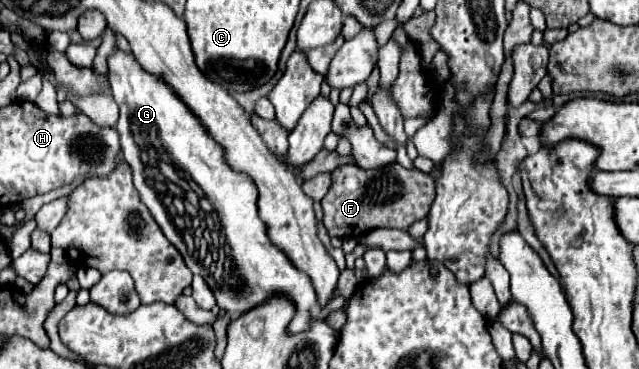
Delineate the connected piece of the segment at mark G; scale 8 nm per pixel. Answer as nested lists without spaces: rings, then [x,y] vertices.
[[[117,49],[117,55],[109,57],[109,83],[119,105],[119,121],[115,129],[121,139],[123,157],[133,169],[133,183],[141,193],[141,201],[149,207],[165,237],[183,255],[185,265],[193,275],[205,279],[215,295],[217,307],[231,315],[243,315],[253,307],[263,305],[273,295],[283,295],[295,305],[295,317],[287,327],[287,335],[307,331],[313,321],[313,307],[317,305],[313,283],[307,273],[293,267],[291,259],[269,241],[267,225],[257,215],[257,189],[253,187],[253,181],[247,175],[235,173],[225,163],[221,147],[211,141],[199,119],[183,107],[169,85],[143,71],[131,53]]]

